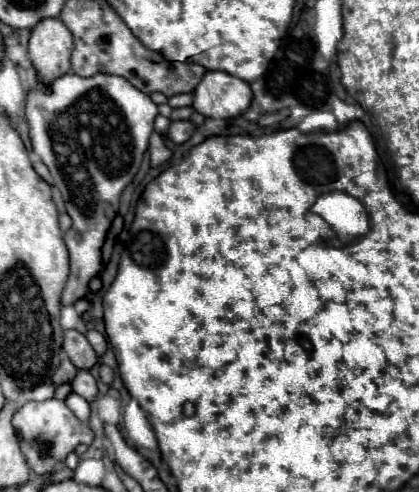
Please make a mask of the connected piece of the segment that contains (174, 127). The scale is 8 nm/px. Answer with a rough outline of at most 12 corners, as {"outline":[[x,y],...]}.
{"outline":[[172,122],[164,136],[182,144],[194,132],[192,122]]}

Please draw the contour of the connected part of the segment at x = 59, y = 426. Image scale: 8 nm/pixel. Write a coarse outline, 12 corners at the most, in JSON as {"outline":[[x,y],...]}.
{"outline":[[56,398],[26,402],[12,420],[28,466],[54,474],[88,422]]}

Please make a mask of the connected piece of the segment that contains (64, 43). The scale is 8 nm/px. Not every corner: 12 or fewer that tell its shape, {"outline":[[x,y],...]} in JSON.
{"outline":[[58,18],[42,20],[28,56],[38,80],[70,72],[74,42]]}

